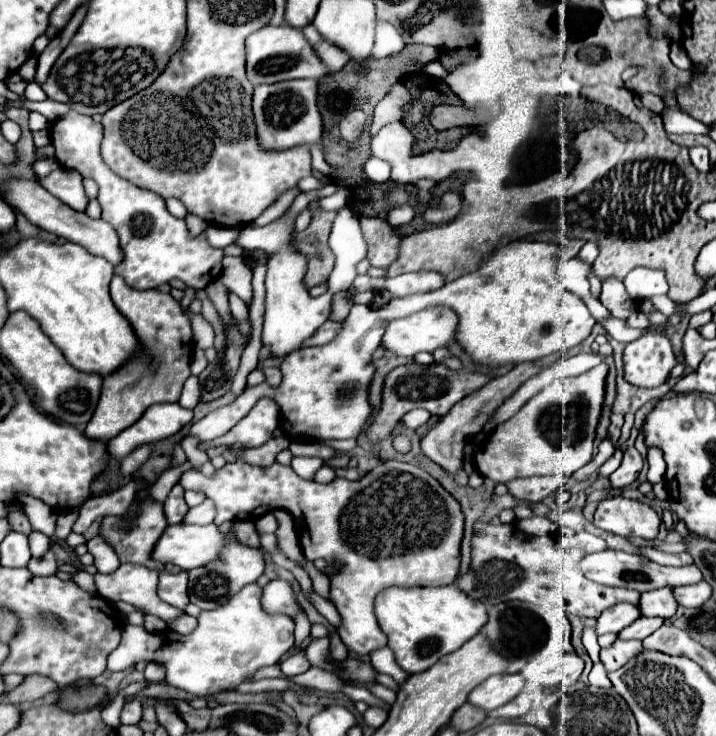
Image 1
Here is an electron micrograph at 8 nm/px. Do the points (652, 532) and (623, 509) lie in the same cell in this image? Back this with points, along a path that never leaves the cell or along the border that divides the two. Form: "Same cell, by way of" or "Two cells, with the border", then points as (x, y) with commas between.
Same cell, by way of (637, 524)

